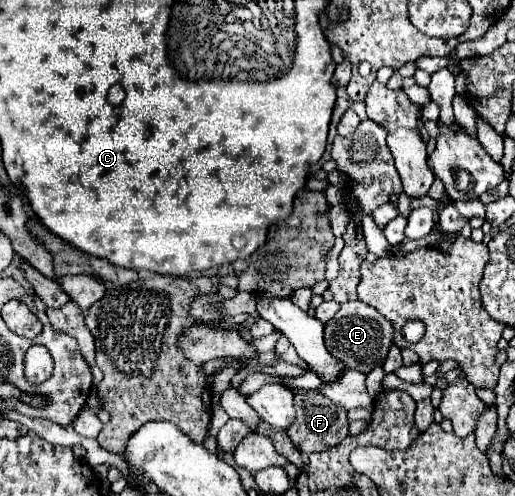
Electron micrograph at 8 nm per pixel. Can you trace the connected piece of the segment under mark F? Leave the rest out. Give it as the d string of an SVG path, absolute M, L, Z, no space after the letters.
M298 390L294 396L294 402L296 402L298 416L296 416L296 422L288 430L288 436L304 456L308 456L312 452L328 450L328 448L340 444L348 436L346 410L332 404L328 398L324 398L316 390Z

